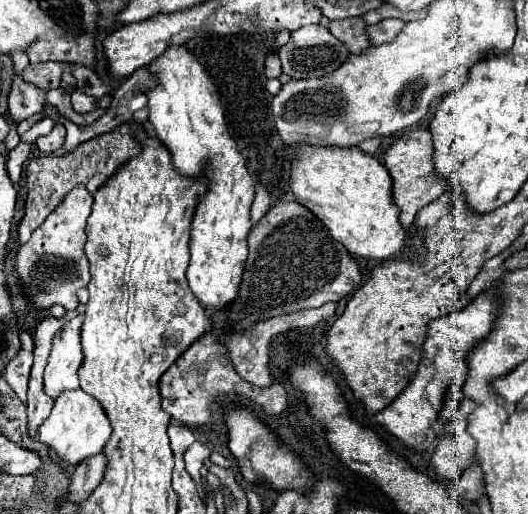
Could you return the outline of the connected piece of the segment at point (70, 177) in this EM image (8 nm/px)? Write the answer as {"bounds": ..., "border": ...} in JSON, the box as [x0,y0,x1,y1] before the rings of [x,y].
{"bounds":[17,124,139,244],"border":[[[121,124],[113,132],[83,142],[75,150],[71,150],[71,154],[33,158],[27,166],[27,190],[29,190],[27,210],[25,218],[19,224],[17,244],[25,244],[31,238],[31,234],[45,222],[45,218],[63,202],[65,194],[71,192],[77,184],[83,184],[93,194],[109,176],[113,176],[135,154],[139,154],[139,142],[135,142],[135,138],[131,136],[131,128],[127,124]]]}

